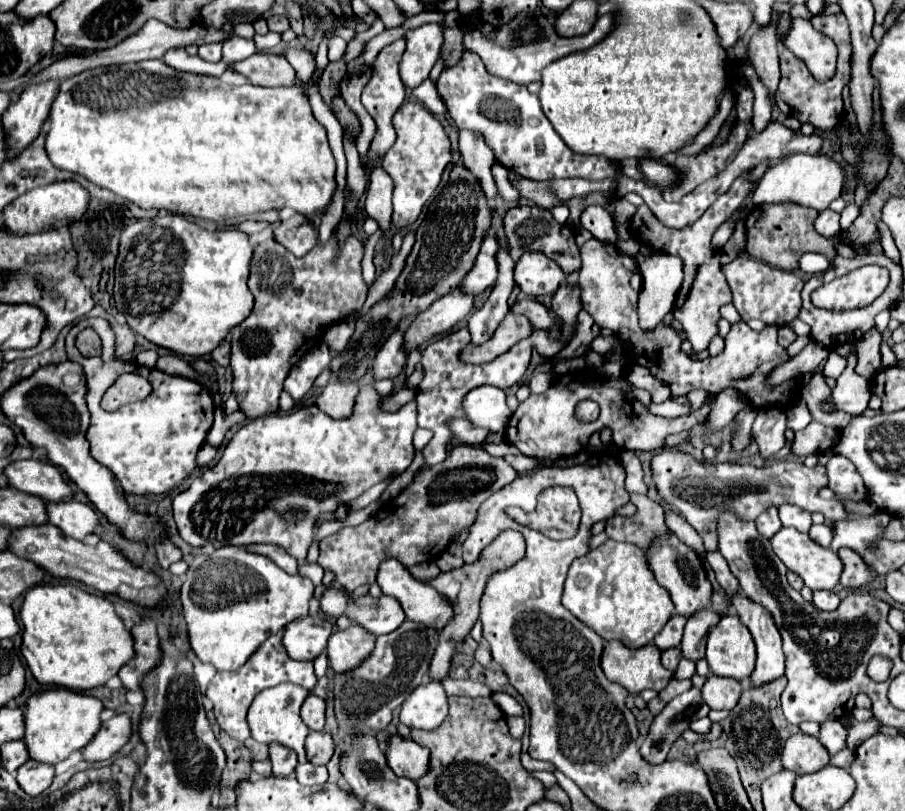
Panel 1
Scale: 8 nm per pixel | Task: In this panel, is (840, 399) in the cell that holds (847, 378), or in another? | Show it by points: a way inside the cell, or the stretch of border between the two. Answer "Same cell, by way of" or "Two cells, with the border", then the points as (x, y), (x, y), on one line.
Same cell, by way of (847, 389)

